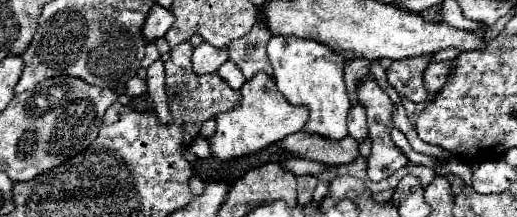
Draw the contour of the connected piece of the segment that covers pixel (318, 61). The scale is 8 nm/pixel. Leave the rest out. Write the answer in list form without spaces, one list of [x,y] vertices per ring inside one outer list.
[[[271,37],[267,53],[273,65],[273,79],[279,93],[291,105],[303,105],[309,109],[309,121],[303,127],[309,135],[319,135],[325,139],[341,141],[347,137],[347,113],[351,109],[345,81],[343,81],[343,63],[345,59],[337,53],[331,53],[327,45],[309,39],[297,37]]]

